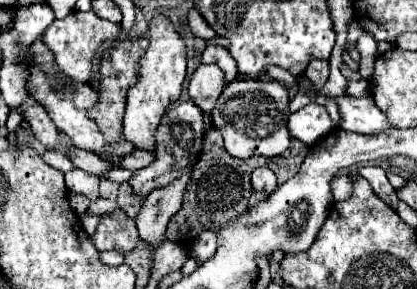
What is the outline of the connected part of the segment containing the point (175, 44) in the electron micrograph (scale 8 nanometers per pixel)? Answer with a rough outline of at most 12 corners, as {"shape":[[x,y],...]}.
{"shape":[[166,16],[146,32],[128,92],[124,138],[156,150],[154,132],[180,98],[186,46]]}

